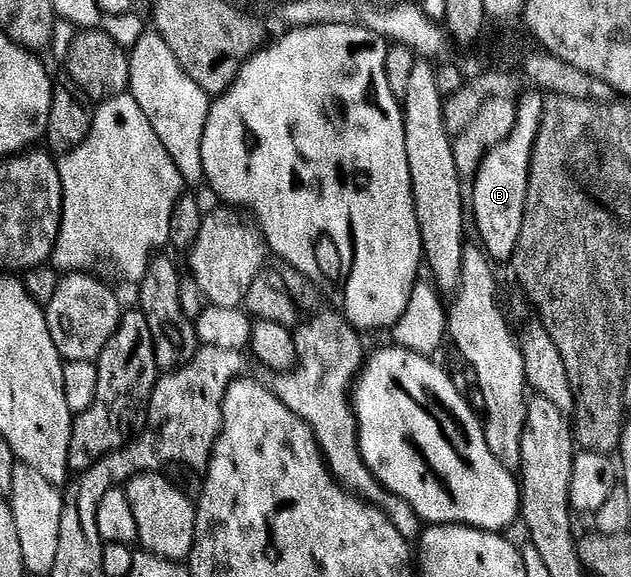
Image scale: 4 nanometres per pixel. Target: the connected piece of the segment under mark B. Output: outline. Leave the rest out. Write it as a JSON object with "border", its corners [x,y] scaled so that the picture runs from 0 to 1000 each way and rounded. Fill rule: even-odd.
{"border":[[[851,154],[835,156],[819,173],[818,217],[808,236],[770,269],[756,303],[748,314],[748,393],[758,399],[762,426],[778,451],[813,451],[815,433],[824,418],[824,397],[830,390],[830,362],[837,341],[840,281],[856,231],[865,172]],[[834,165],[834,166],[832,166]]]}

